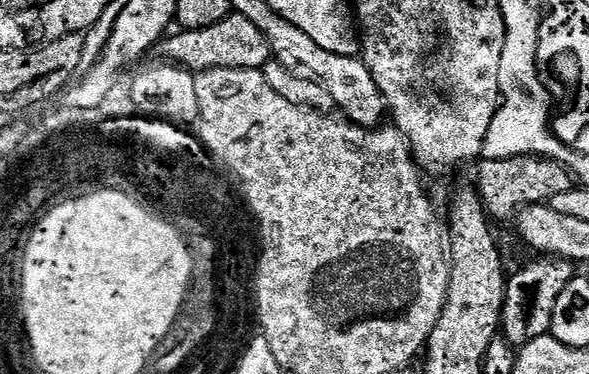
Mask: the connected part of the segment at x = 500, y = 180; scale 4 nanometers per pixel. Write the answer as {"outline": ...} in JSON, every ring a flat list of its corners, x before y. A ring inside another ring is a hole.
{"outline":[[523,155,511,158,484,160,479,169,479,187,477,193,483,201,485,213,492,219,503,219,511,216,522,206,531,206,534,203,544,203,554,199,571,189,570,172,558,161,542,156]]}

